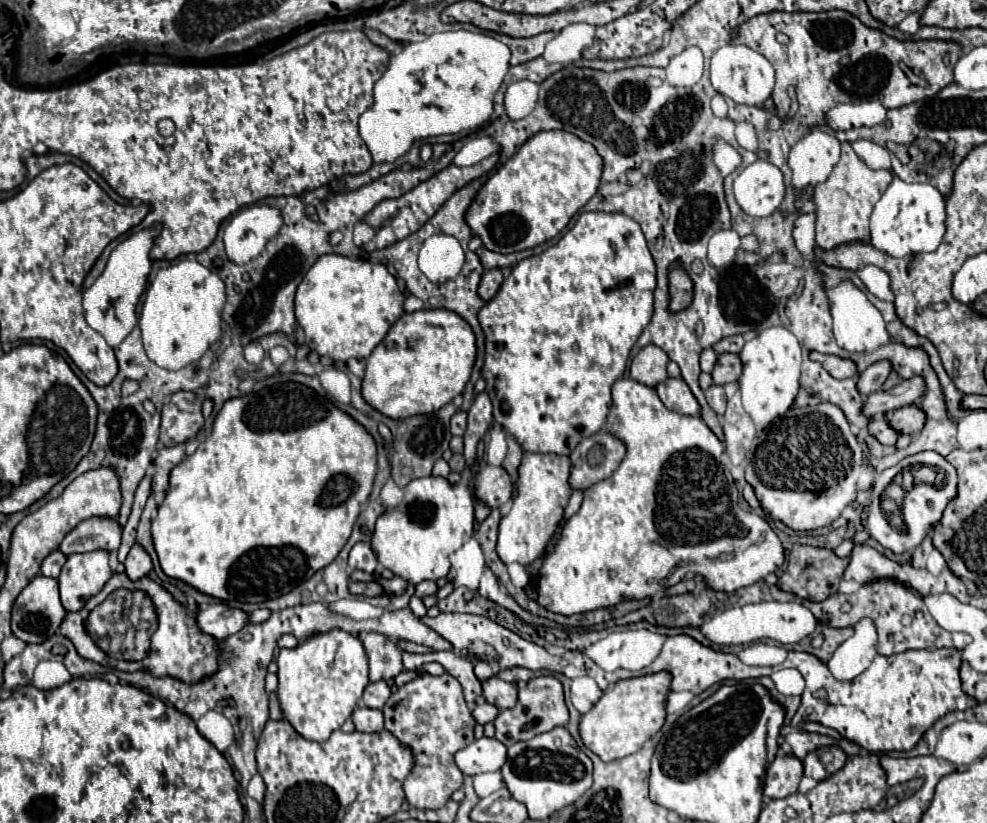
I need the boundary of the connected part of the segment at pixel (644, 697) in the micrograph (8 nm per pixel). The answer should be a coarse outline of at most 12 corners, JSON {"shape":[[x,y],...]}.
{"shape":[[670,673],[622,679],[582,715],[602,761],[636,753],[666,721]]}

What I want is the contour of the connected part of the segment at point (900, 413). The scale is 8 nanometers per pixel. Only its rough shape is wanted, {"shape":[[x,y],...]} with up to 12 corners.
{"shape":[[906,405],[890,415],[902,435],[916,435],[926,415],[916,405]]}

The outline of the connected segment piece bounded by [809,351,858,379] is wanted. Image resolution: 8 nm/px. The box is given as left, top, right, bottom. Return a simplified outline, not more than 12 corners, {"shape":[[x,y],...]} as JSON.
{"shape":[[811,351],[809,357],[824,365],[834,379],[858,373],[852,359]]}

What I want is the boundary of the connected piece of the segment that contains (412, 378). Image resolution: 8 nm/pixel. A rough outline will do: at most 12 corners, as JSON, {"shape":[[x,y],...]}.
{"shape":[[448,309],[404,313],[366,359],[392,419],[464,391],[476,337]]}

